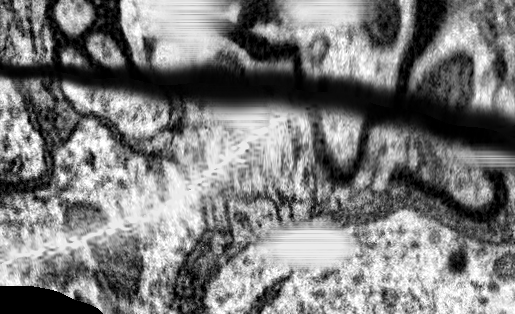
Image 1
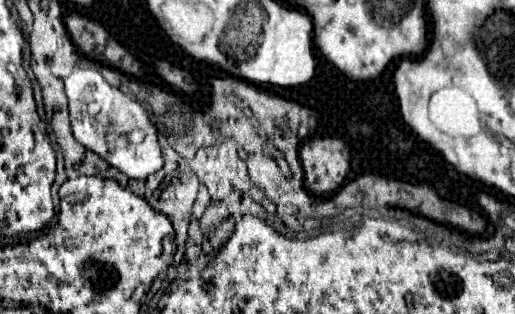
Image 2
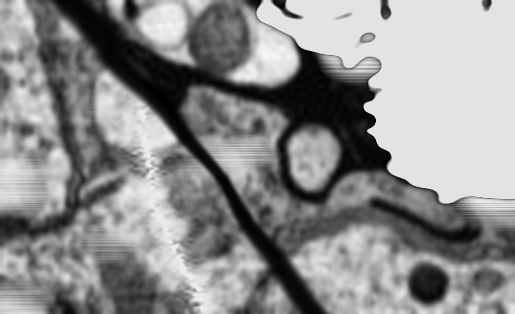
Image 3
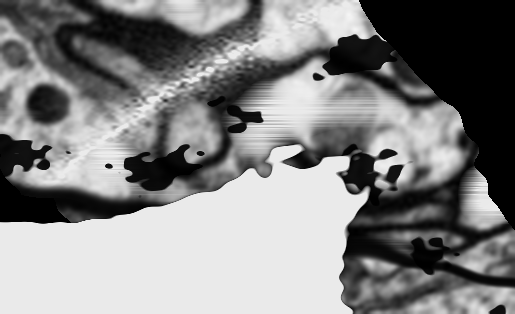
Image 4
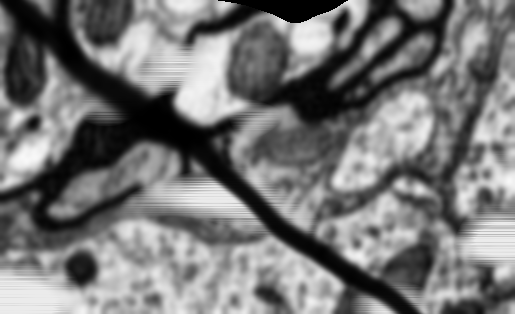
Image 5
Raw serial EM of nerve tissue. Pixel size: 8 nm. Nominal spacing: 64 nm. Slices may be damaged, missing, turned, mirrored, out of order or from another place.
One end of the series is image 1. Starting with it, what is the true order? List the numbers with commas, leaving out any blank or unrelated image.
1, 5, 3, 4, 2

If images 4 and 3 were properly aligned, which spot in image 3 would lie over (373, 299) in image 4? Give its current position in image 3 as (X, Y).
(81, 152)

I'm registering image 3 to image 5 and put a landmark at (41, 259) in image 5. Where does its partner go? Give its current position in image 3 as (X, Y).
(470, 274)

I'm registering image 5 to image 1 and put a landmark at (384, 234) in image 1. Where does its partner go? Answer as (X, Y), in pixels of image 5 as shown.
(150, 243)

